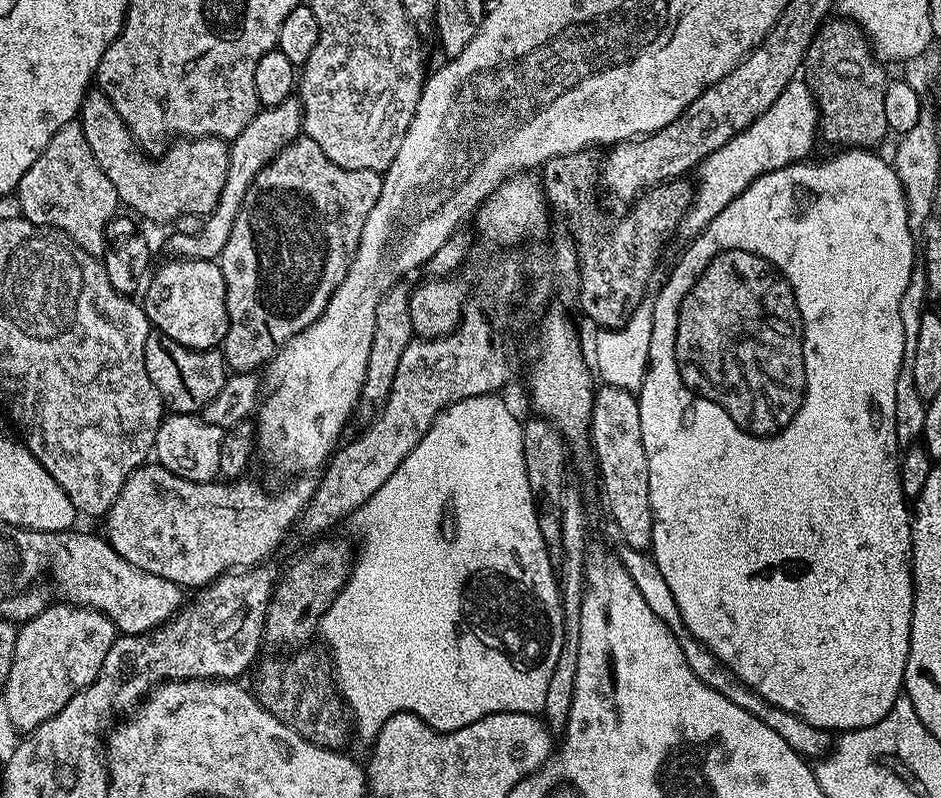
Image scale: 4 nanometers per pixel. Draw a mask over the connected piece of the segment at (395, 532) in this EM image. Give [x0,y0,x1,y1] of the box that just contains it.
[319,394,564,742]

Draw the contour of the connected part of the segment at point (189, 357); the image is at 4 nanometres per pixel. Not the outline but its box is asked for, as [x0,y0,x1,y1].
[144,330,230,414]

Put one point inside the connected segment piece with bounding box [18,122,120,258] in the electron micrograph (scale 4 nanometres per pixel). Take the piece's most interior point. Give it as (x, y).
(66, 189)

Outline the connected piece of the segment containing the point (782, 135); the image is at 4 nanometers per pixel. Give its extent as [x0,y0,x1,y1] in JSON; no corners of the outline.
[678,79,820,238]

